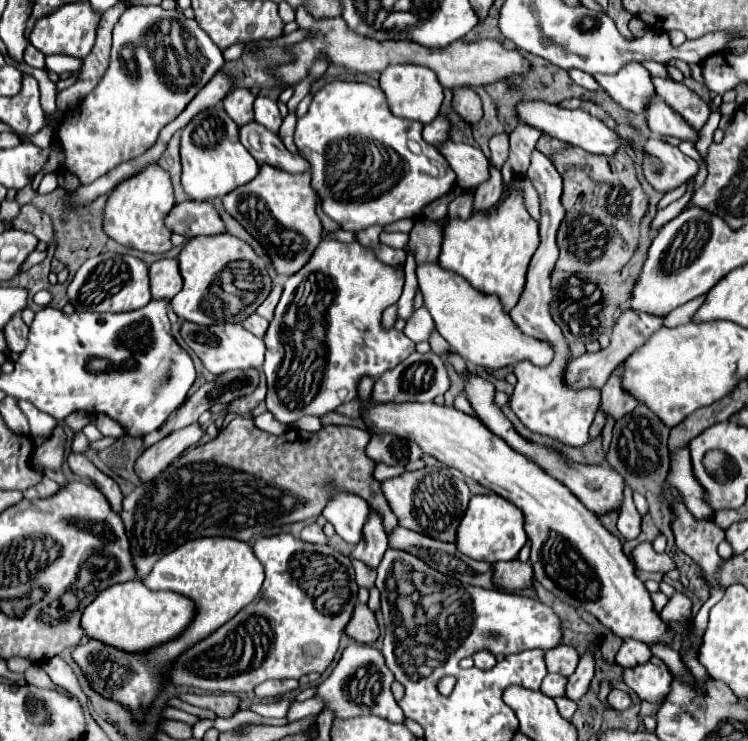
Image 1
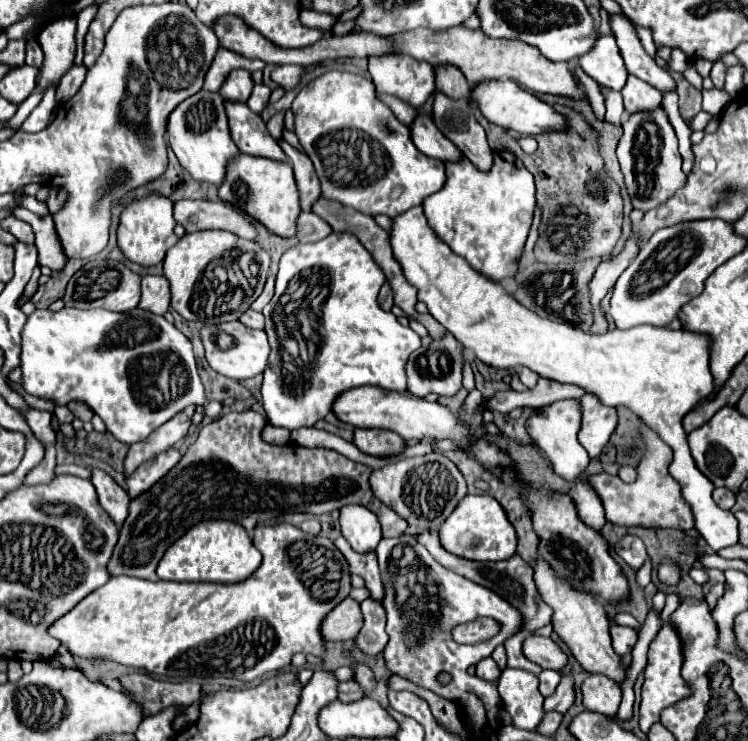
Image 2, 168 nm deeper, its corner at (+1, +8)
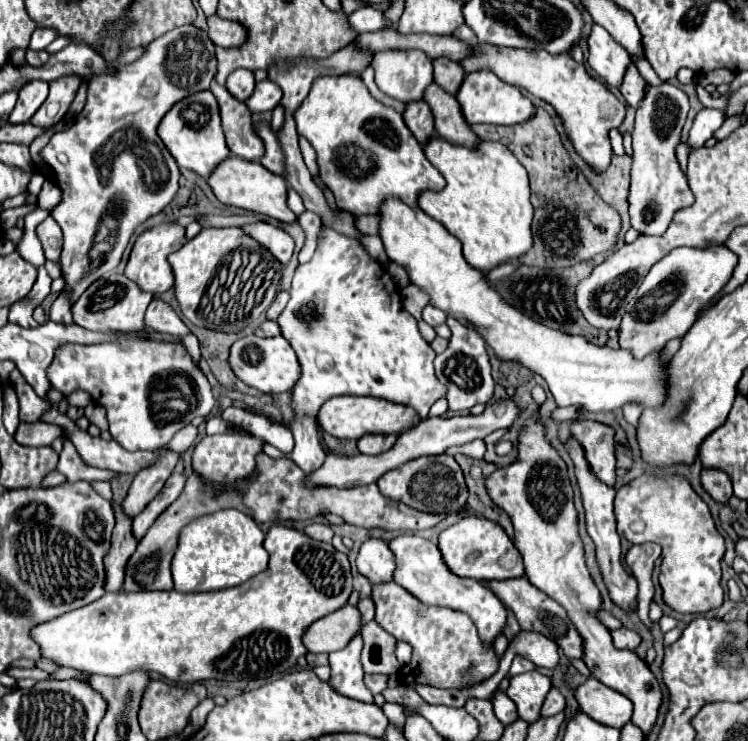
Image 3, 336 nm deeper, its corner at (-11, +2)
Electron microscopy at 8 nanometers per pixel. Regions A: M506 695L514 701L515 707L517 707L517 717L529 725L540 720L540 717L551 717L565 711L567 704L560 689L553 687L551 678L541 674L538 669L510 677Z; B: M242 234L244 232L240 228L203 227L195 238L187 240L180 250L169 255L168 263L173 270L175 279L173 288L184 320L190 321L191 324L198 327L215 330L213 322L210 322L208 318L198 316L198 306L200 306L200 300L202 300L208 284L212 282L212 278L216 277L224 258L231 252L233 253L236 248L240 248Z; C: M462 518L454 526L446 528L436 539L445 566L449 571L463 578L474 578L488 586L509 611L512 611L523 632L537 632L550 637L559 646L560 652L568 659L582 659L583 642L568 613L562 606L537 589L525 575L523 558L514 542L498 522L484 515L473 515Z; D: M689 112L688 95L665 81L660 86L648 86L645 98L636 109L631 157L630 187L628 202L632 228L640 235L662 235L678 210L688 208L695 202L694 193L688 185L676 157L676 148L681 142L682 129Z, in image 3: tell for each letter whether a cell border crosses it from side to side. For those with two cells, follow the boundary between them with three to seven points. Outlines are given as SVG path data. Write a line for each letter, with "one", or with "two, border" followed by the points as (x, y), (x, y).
A: two, border (552, 686), (543, 699), (540, 711), (541, 716)
B: one
C: two, border (524, 575), (506, 579), (484, 580), (482, 582)
D: one

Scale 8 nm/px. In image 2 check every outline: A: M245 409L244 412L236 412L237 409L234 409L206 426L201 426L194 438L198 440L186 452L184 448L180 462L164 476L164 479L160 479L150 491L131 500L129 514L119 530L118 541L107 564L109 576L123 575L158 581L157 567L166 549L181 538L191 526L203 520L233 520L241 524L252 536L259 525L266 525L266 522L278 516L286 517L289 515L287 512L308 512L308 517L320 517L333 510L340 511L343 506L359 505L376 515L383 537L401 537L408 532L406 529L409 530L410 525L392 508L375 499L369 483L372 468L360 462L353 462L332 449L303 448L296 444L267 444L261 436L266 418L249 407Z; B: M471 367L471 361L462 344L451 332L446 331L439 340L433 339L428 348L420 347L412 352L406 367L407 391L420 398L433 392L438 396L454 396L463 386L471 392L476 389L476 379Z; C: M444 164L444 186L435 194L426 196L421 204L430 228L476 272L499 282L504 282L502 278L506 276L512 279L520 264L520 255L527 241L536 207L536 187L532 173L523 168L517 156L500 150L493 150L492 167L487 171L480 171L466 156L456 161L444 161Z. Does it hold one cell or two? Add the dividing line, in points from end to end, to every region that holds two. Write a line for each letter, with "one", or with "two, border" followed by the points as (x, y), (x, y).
A: one
B: two, border (466, 356), (463, 359), (463, 368), (461, 370), (463, 385)
C: one

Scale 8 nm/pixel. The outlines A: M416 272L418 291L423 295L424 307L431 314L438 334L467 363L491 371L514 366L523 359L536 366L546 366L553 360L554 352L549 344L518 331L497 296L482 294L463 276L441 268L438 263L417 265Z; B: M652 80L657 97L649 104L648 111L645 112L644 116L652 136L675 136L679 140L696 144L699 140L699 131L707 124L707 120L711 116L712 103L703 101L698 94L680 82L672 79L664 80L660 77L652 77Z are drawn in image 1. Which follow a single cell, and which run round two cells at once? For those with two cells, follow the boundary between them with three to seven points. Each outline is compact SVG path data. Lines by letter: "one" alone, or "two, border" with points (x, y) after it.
A: one
B: two, border (657, 97), (661, 97), (698, 131)

